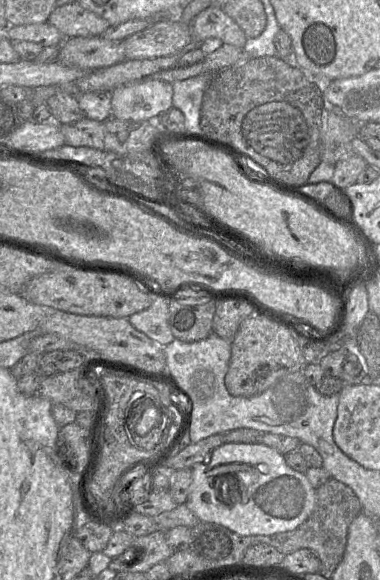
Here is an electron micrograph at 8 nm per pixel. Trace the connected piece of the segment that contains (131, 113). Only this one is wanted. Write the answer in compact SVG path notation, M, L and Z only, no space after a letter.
M159 79L130 82L112 90L111 116L133 122L157 120L173 107L172 83Z

